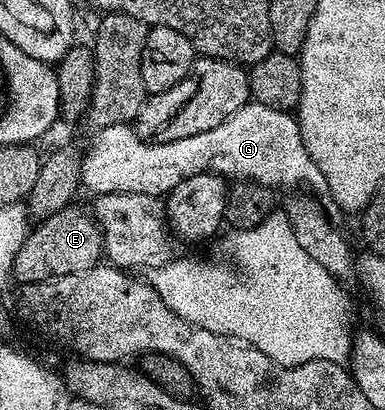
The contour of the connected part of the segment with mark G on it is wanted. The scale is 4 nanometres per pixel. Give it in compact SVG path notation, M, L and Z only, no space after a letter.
M253 101L234 111L232 115L212 130L202 131L197 135L184 136L182 139L172 139L168 143L154 143L140 139L130 125L109 125L101 130L94 141L94 149L85 150L84 168L80 178L80 185L90 195L100 193L139 193L162 197L173 191L178 183L184 183L193 175L214 173L227 179L259 182L273 189L280 187L296 187L304 185L308 190L325 196L327 194L327 180L312 162L308 151L303 147L303 136L297 118L291 113L276 110L267 105Z

